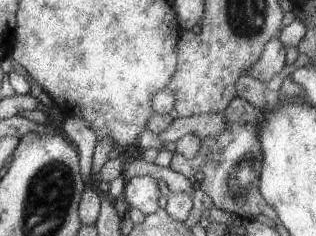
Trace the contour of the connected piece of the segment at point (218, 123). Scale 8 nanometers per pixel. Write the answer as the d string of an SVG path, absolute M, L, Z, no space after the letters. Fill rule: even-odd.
M215 113L215 115L195 115L187 119L175 119L167 131L159 133L159 139L163 145L167 143L177 143L185 135L197 135L201 141L211 137L219 137L225 129L225 113Z

